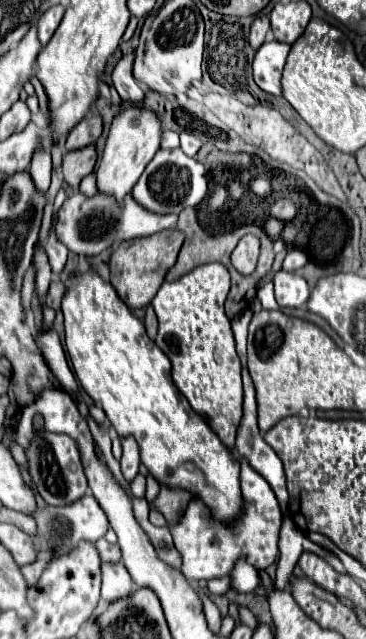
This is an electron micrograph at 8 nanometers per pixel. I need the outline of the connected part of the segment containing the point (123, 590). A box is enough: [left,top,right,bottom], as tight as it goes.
[102,563,136,603]

